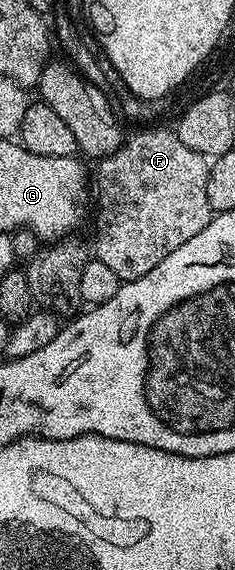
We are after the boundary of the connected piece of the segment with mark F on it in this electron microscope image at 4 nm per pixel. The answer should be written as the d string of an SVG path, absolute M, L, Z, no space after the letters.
M173 129L170 130L142 130L139 134L134 134L125 139L118 150L112 152L104 159L97 163L98 175L93 175L92 190L98 193L98 211L94 214L94 246L92 242L92 254L97 261L108 264L108 268L112 268L112 272L116 272L119 283L131 282L140 276L148 276L148 272L152 272L152 268L156 268L158 264L170 252L176 252L176 248L180 248L180 244L184 244L184 240L192 240L192 236L196 236L196 232L200 232L206 227L212 217L212 211L208 204L208 172L210 171L210 162L200 152L192 152L192 148L188 148L188 144L184 144L184 140L180 140L177 133Z

